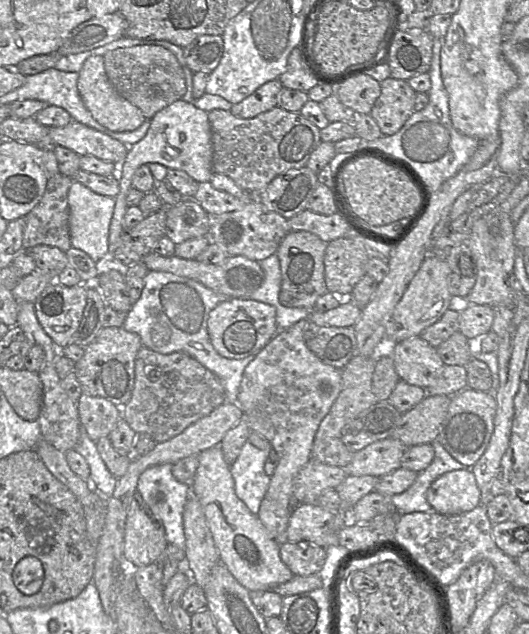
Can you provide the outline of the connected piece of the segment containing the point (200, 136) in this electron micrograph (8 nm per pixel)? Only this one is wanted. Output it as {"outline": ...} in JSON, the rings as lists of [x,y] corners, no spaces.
{"outline":[[[179,100],[159,111],[151,119],[146,135],[139,142],[129,146],[125,160],[122,163],[122,179],[120,193],[116,196],[114,215],[109,234],[109,250],[107,257],[114,258],[114,251],[124,230],[124,216],[128,208],[126,197],[132,188],[132,178],[135,171],[142,165],[159,163],[168,169],[186,172],[199,183],[210,182],[213,175],[213,144],[208,112],[191,103]]]}

